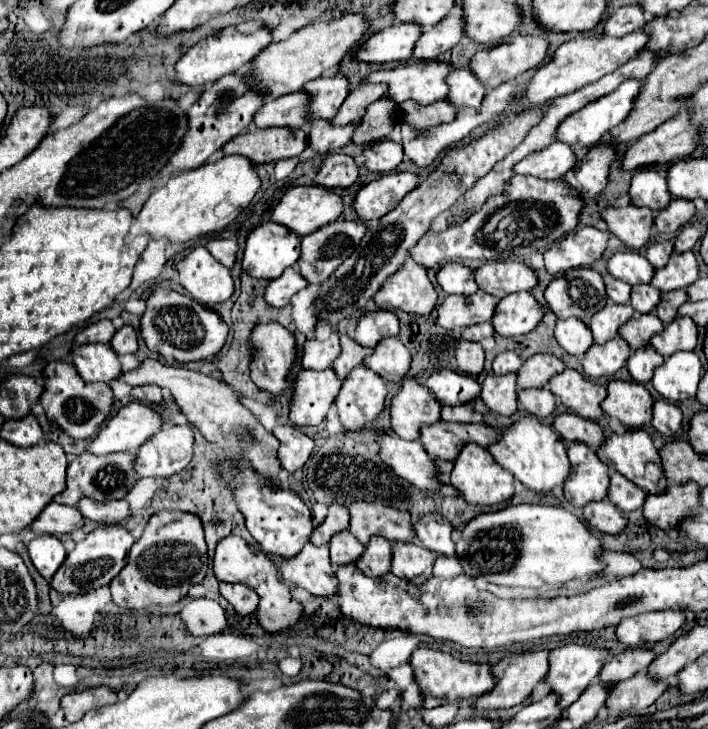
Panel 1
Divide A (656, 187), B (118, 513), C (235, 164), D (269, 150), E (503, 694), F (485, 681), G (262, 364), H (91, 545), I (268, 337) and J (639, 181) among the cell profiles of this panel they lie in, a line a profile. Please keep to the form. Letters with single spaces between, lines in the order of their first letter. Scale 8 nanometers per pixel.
A J
B
C
D
E
F
G I
H

